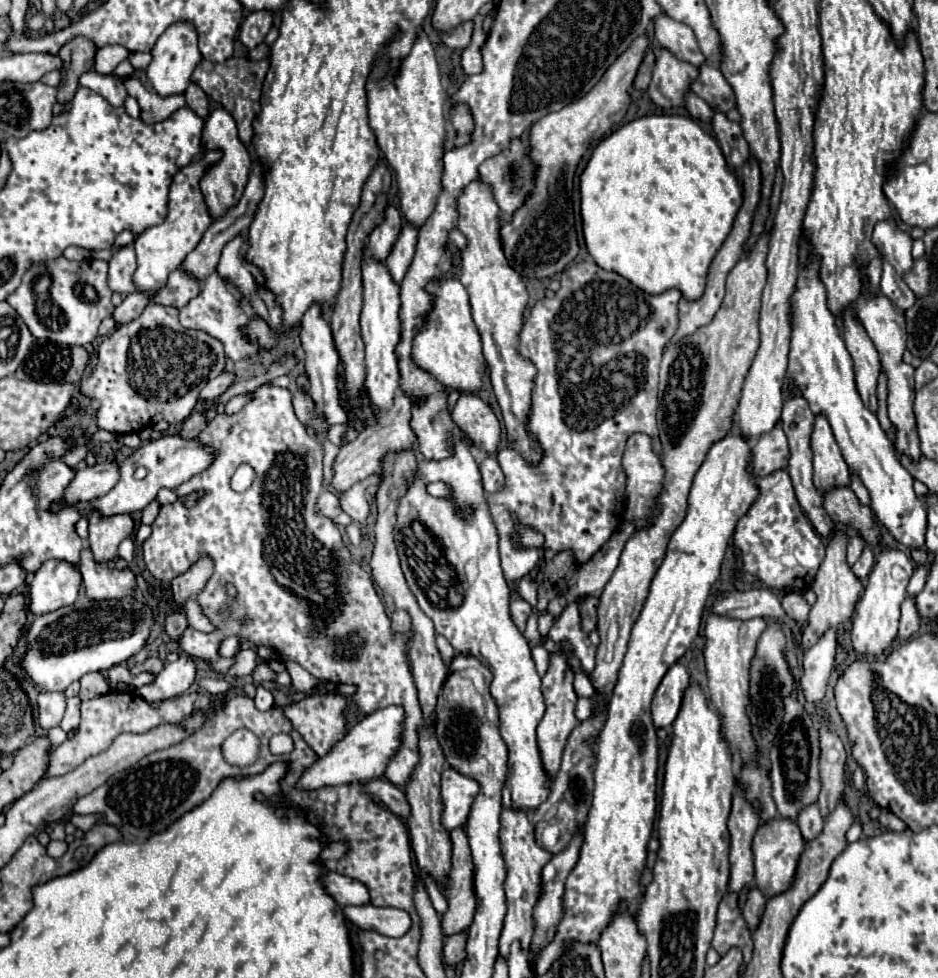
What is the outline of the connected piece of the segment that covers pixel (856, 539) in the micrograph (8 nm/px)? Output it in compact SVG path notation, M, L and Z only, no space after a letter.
M852 535L848 539L848 565L854 565L858 561L858 557L862 555L862 549L864 549L864 541L860 535Z

